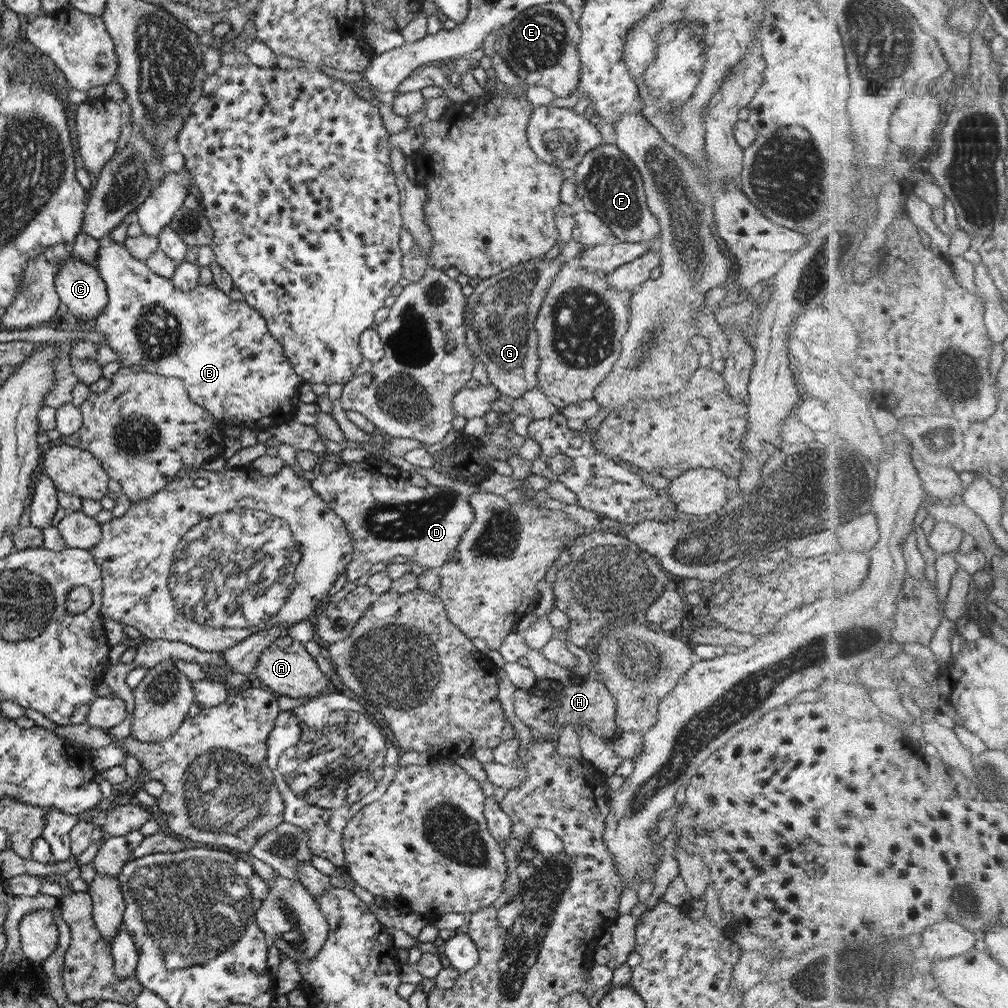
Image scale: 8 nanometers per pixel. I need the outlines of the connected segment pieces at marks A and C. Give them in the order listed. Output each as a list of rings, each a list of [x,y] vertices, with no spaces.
[[[281,634],[265,650],[261,651],[250,682],[273,692],[276,695],[287,696],[291,699],[320,696],[327,690],[327,686],[334,682],[332,678],[325,678],[317,669],[315,659],[305,651],[300,642]]]
[[[73,255],[61,262],[54,279],[54,291],[68,311],[85,322],[94,320],[108,301],[96,268],[83,264]]]

